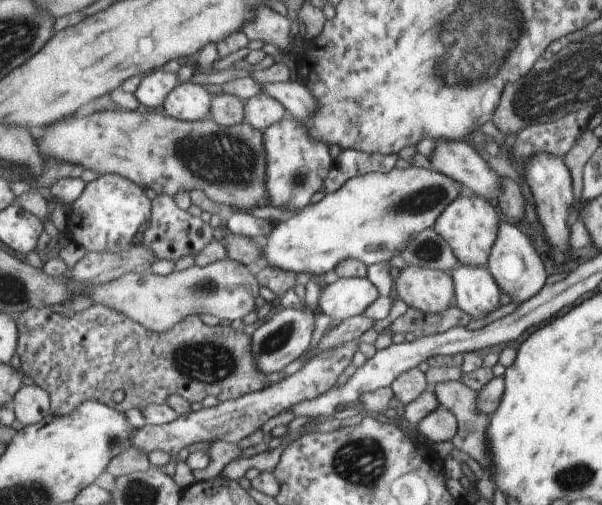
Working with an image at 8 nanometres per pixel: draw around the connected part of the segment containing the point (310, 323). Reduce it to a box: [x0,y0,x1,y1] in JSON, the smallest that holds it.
[250,304,316,374]

